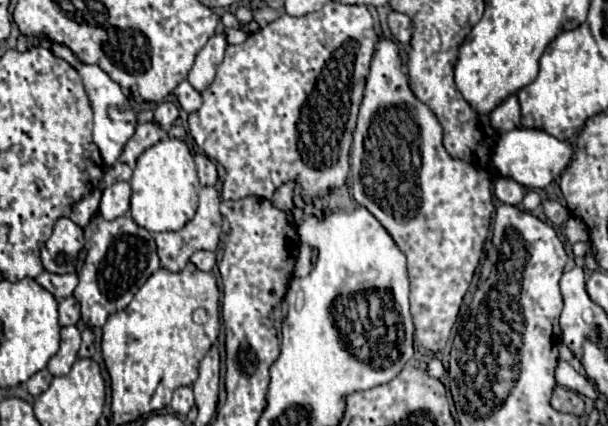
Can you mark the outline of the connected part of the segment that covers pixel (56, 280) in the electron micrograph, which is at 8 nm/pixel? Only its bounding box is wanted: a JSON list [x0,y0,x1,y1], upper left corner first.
[36,272,78,300]

